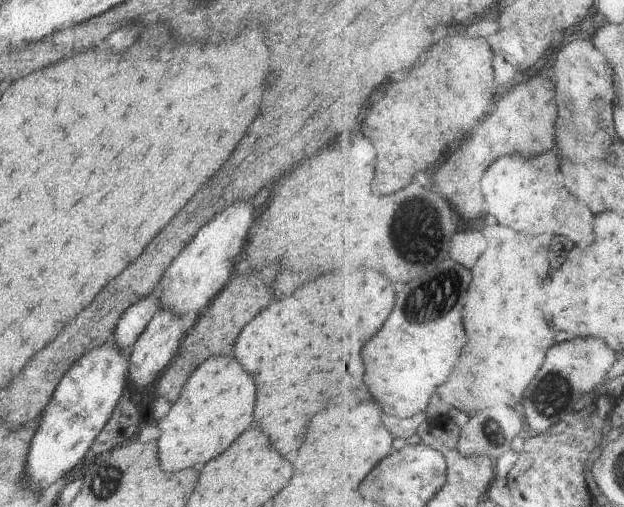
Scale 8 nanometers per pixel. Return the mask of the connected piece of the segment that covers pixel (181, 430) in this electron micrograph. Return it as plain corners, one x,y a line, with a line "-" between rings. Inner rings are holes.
234,356
208,357
188,377
178,400
169,413
157,421
163,430
157,439
160,468
175,473
184,468
198,468
222,454
244,430
252,426
256,388
250,376

